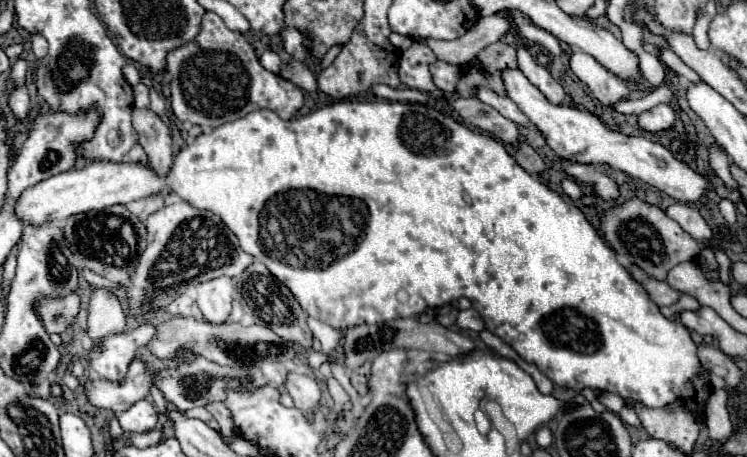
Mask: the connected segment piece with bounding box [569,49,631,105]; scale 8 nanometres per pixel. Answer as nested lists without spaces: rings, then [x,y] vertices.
[[[579,49],[571,51],[569,65],[577,79],[583,81],[591,95],[597,97],[603,105],[615,105],[617,101],[625,99],[625,95],[629,95],[631,91],[625,81],[621,81],[617,75],[613,75],[609,69],[597,63],[591,55]]]

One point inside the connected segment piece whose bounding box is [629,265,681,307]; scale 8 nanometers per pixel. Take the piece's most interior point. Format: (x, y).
(661, 293)

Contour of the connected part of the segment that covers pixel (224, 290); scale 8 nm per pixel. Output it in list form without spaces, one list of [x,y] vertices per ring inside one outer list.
[[[217,277],[197,287],[197,305],[207,321],[225,323],[233,301],[233,281],[229,277]]]

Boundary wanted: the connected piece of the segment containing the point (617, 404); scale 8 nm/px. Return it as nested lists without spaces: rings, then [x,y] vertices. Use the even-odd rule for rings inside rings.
[[[605,393],[603,397],[599,397],[601,399],[601,403],[609,409],[609,411],[613,411],[613,413],[619,413],[621,409],[623,409],[623,405],[625,405],[625,401],[619,397],[619,395],[613,395],[613,393]]]

